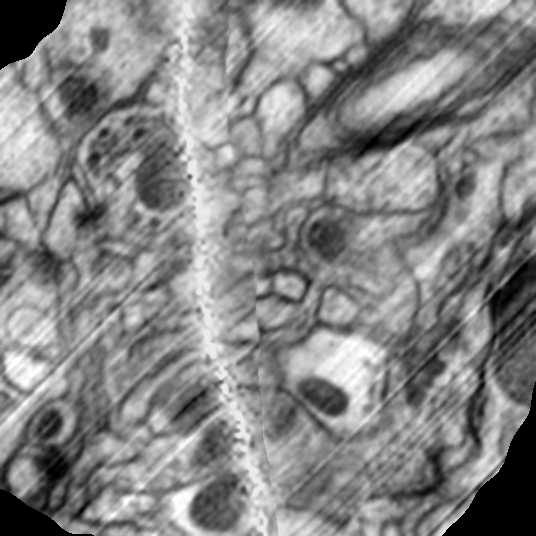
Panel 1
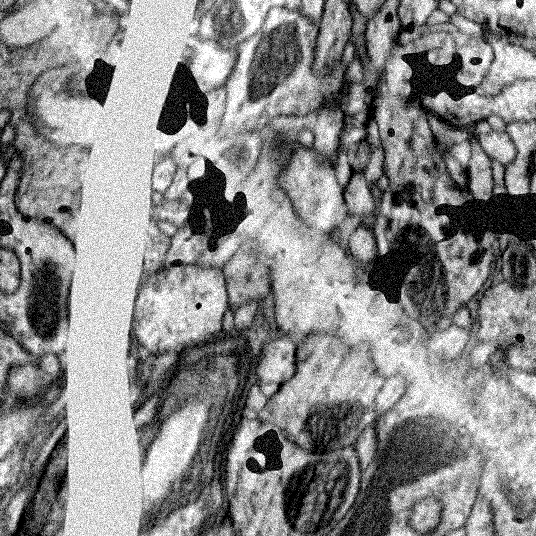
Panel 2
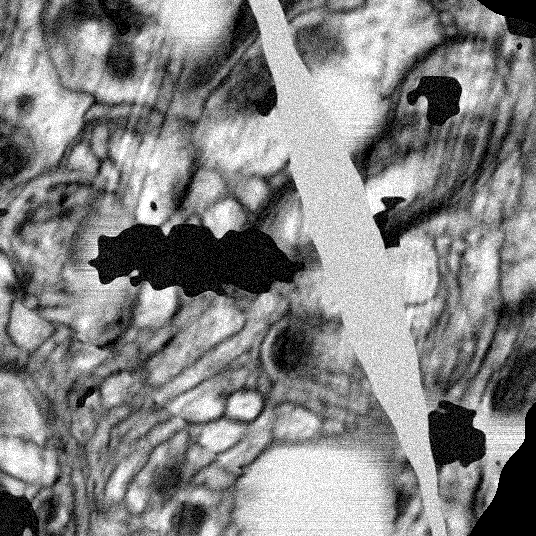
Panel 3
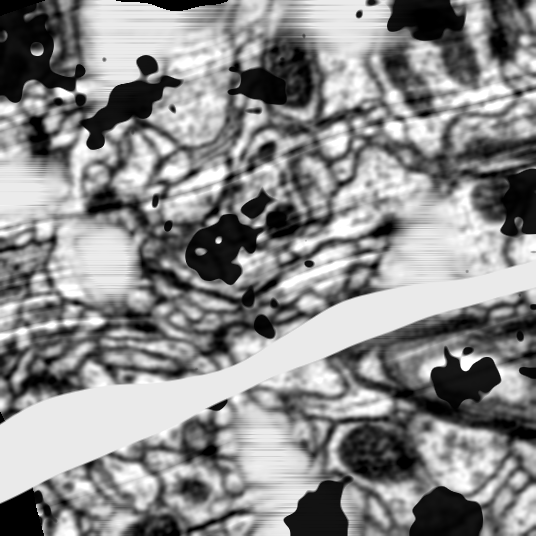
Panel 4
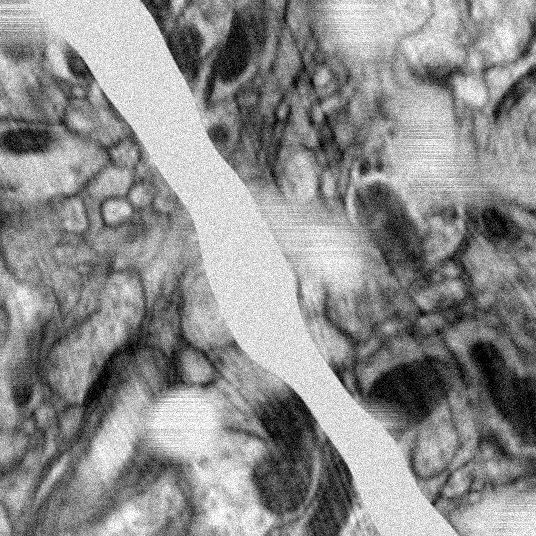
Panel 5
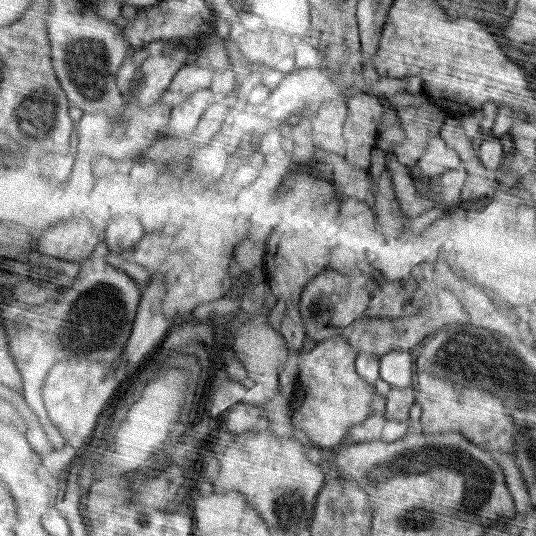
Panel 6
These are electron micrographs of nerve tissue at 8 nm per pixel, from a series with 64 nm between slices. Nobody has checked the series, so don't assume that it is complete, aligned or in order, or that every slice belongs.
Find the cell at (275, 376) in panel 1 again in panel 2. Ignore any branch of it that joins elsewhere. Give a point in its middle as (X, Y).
(207, 69)

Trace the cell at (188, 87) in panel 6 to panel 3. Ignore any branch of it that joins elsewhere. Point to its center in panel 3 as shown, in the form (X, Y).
(105, 527)

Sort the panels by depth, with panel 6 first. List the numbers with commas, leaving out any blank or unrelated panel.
6, 4, 3, 1, 5, 2

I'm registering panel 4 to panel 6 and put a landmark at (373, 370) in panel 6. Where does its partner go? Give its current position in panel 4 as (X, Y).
(343, 162)

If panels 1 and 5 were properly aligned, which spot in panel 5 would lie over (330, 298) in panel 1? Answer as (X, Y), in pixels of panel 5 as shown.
(80, 221)

